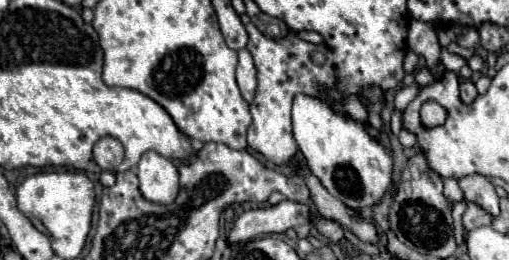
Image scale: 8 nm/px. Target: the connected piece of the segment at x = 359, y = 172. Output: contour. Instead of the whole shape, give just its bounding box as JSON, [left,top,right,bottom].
[293,94,393,210]

